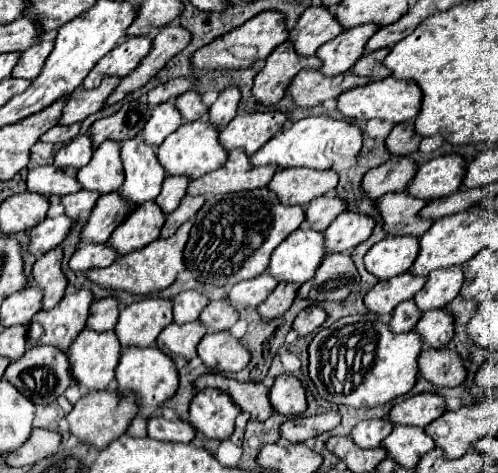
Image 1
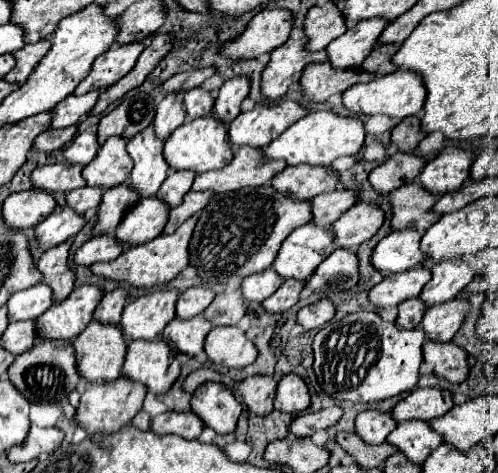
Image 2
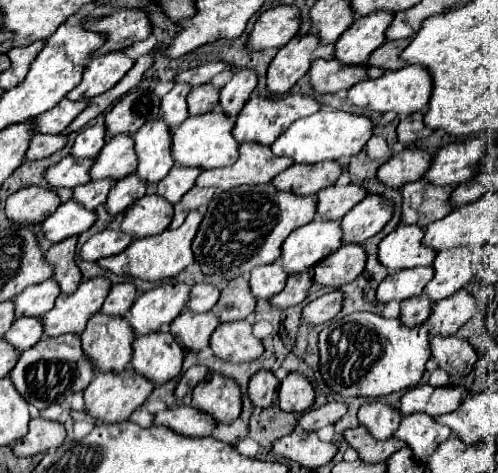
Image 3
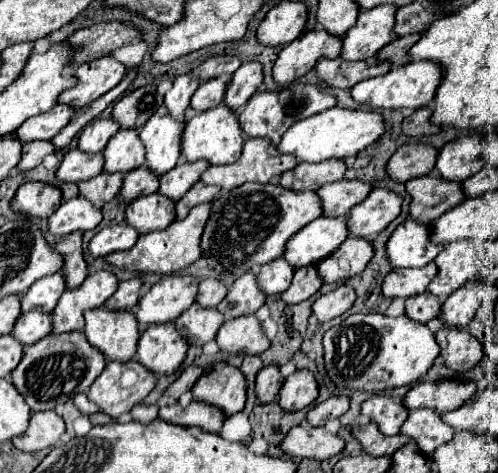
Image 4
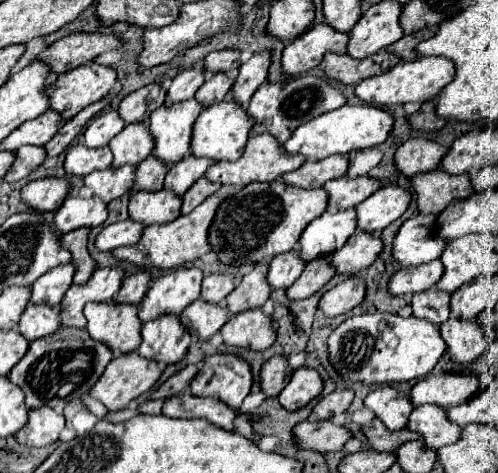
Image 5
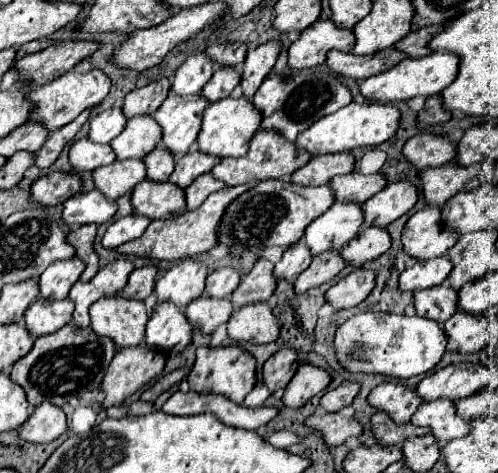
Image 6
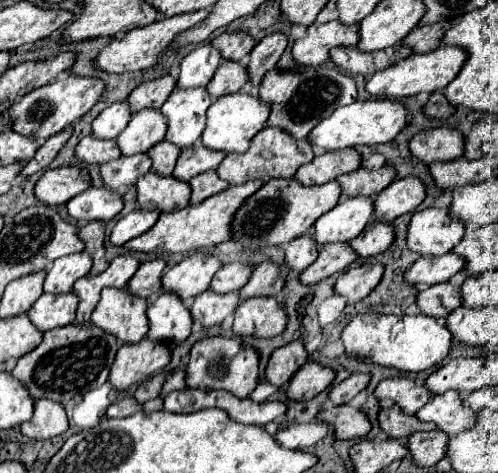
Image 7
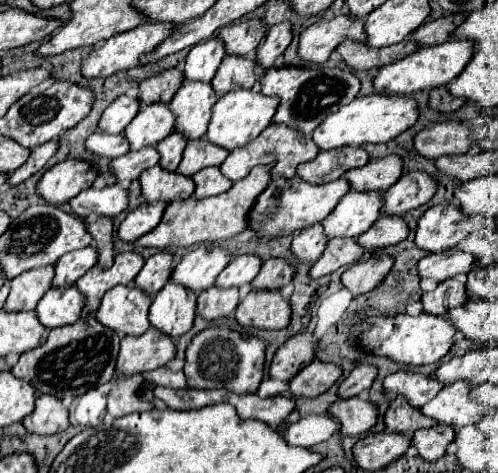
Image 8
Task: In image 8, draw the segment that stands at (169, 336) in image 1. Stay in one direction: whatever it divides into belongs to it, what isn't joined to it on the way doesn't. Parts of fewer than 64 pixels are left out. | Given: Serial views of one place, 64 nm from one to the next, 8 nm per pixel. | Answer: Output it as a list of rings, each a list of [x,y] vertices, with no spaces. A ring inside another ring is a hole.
[[[210,286],[208,290],[202,290],[196,300],[196,314],[204,318],[206,322],[216,322],[220,318],[226,318],[236,306],[238,306],[238,288],[216,288]]]

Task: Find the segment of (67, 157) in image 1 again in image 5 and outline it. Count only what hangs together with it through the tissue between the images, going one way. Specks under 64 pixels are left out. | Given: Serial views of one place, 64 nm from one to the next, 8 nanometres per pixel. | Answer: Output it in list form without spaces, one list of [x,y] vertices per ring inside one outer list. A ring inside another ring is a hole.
[[[108,110],[98,114],[94,120],[86,127],[84,132],[84,146],[86,148],[102,148],[108,146],[108,142],[112,140],[116,134],[124,128],[124,120],[120,120],[116,110]]]

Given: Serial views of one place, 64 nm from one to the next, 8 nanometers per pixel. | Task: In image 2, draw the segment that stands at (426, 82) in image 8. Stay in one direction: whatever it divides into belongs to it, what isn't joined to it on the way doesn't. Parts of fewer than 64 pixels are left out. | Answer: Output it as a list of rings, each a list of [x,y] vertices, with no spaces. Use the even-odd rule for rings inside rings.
[[[396,70],[388,76],[376,78],[366,84],[356,84],[354,88],[348,88],[342,96],[342,104],[352,112],[352,114],[364,114],[364,116],[374,116],[374,114],[386,114],[390,118],[402,120],[408,116],[414,116],[422,110],[426,98],[426,88],[422,80],[414,72],[406,70]]]

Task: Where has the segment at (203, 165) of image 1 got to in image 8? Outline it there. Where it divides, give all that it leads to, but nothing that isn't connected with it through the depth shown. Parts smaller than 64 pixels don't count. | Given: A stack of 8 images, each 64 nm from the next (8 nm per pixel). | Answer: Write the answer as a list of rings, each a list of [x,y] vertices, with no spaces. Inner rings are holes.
[[[252,90],[228,92],[228,94],[220,96],[218,102],[212,106],[212,118],[210,118],[204,138],[226,150],[244,148],[250,140],[254,140],[272,122],[276,104],[278,104],[278,98],[262,96],[260,92],[252,92]]]

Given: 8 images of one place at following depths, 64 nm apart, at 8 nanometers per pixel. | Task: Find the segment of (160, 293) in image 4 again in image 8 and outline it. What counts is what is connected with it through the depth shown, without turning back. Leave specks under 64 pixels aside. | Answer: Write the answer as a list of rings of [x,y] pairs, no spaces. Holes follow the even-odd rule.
[[[198,246],[196,250],[188,252],[180,264],[174,266],[170,274],[170,282],[176,282],[192,292],[202,292],[214,284],[214,278],[226,268],[230,262],[230,254],[222,248]]]

